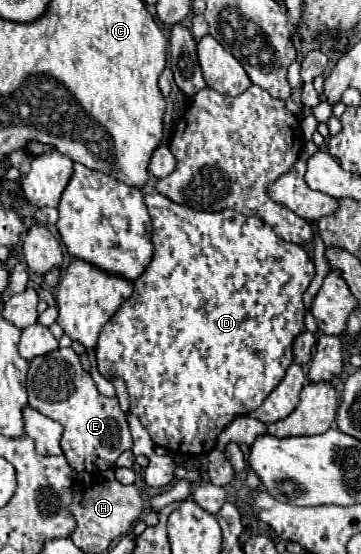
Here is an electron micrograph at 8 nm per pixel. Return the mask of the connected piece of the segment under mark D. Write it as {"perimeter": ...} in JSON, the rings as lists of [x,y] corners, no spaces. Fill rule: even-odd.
{"perimeter":[[[150,193],[144,195],[144,203],[148,207],[150,219],[152,219],[152,243],[154,243],[154,257],[152,263],[146,267],[140,279],[134,281],[134,293],[120,311],[108,321],[100,333],[98,347],[96,347],[96,361],[98,361],[98,371],[110,379],[114,373],[120,375],[126,381],[128,393],[130,393],[130,409],[132,413],[140,419],[144,429],[150,433],[152,441],[160,447],[164,447],[168,453],[182,453],[182,455],[208,455],[216,447],[218,435],[224,431],[226,425],[230,425],[236,417],[248,415],[256,411],[262,401],[270,395],[270,391],[284,379],[284,373],[288,365],[294,361],[292,357],[292,341],[306,331],[304,327],[304,305],[302,305],[302,295],[310,281],[314,279],[314,263],[306,255],[306,251],[296,245],[288,243],[282,237],[278,237],[270,225],[256,217],[244,217],[232,209],[224,209],[220,213],[204,213],[204,211],[194,211],[186,205],[178,205],[170,201],[168,197],[160,193]]]}

